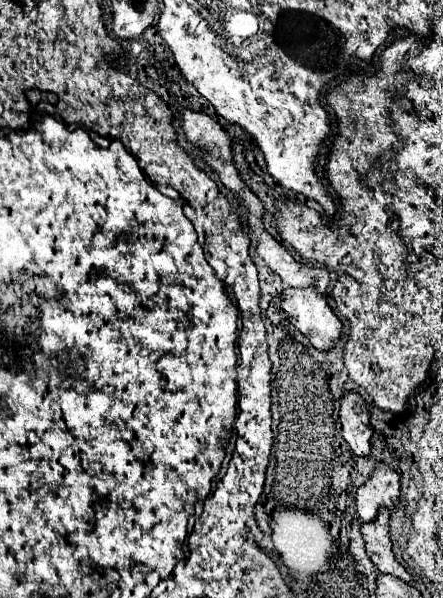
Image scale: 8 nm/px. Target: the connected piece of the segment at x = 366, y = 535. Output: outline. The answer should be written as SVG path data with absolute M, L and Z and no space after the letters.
M380 506L380 508L378 508L378 514L376 514L376 520L360 526L366 554L370 556L372 564L374 564L380 572L392 574L392 576L396 576L396 578L400 578L400 580L404 580L404 582L410 582L412 576L410 576L410 574L402 568L402 564L394 558L388 522L390 522L390 510L384 508L384 506Z

